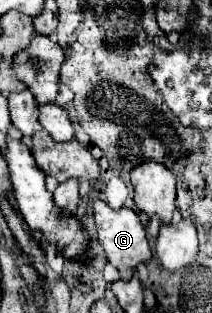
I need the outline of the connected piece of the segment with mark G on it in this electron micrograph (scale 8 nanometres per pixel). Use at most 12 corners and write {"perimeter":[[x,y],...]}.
{"perimeter":[[93,202],[97,240],[129,280],[153,256],[139,216]]}

